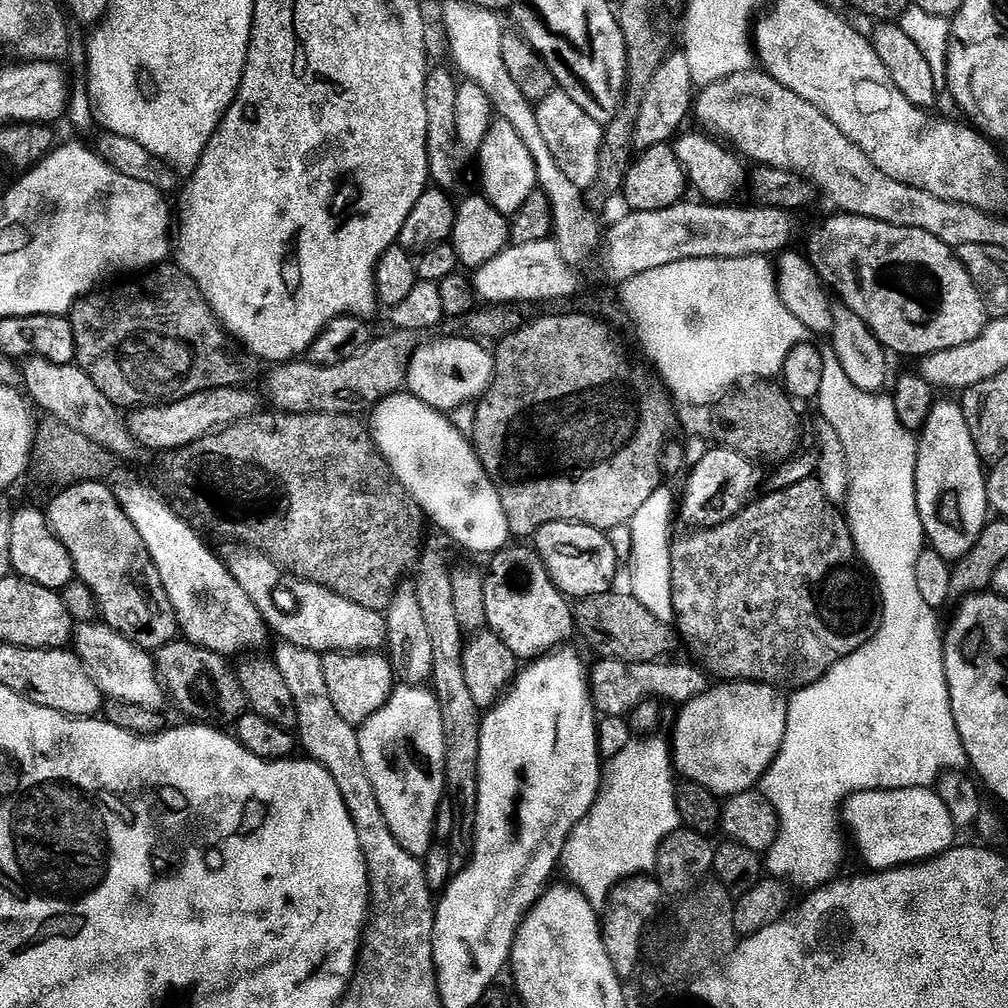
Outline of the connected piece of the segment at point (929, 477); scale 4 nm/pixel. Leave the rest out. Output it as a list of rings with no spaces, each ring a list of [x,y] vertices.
[[[933,403],[928,420],[919,433],[916,449],[916,506],[931,551],[942,554],[942,558],[949,562],[961,560],[970,550],[970,546],[978,542],[978,534],[982,534],[985,524],[989,523],[986,468],[976,452],[974,440],[970,438],[964,412],[959,403]]]

